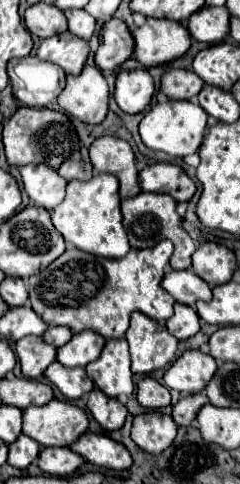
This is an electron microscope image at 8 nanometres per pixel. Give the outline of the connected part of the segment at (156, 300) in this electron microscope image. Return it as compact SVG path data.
M160 241L148 249L130 249L122 259L104 259L76 247L68 247L42 273L28 279L32 309L48 325L66 325L74 333L92 329L104 339L120 339L128 329L132 311L140 311L154 321L162 321L172 315L174 297L160 287L170 255L170 241Z

